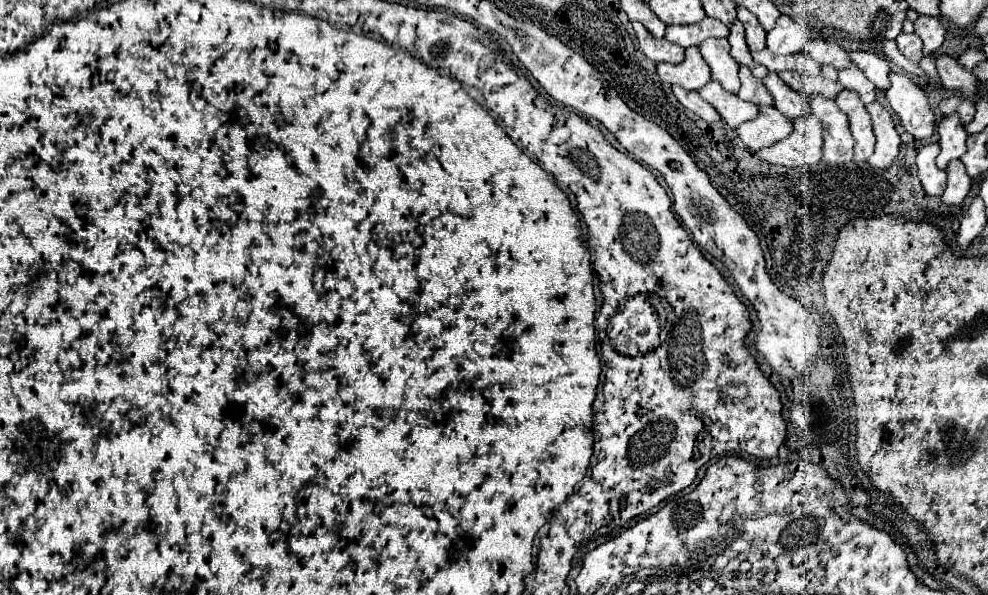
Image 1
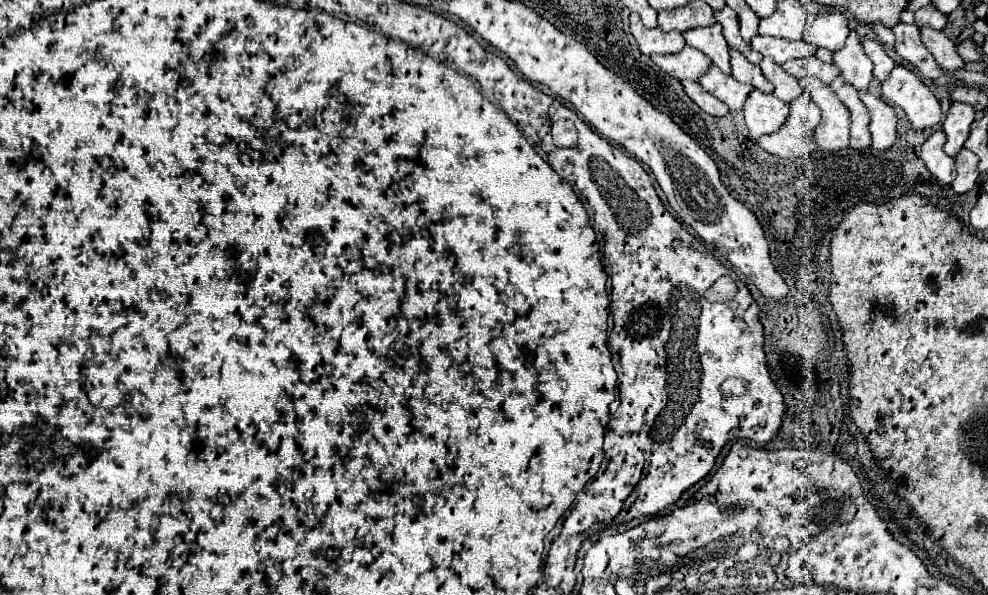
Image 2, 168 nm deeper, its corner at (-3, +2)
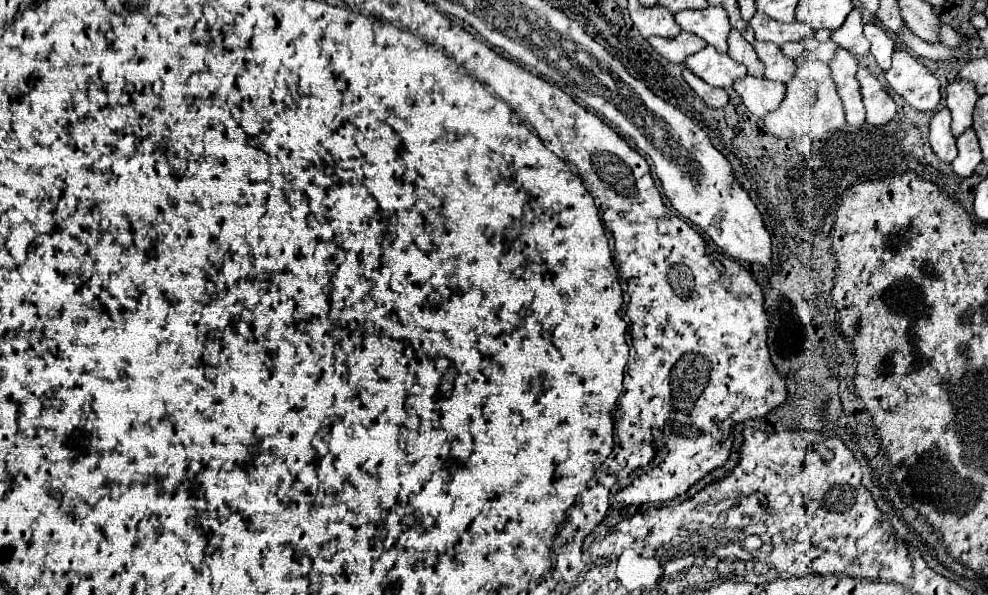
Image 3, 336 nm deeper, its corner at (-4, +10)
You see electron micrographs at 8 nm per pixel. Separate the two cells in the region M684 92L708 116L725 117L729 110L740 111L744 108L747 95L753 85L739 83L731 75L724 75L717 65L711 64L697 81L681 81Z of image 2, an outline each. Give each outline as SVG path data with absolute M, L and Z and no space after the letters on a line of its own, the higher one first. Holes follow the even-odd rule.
M713 64L697 80L708 93L725 103L729 110L735 111L743 110L747 95L754 89L753 85L739 83L731 75L724 75Z
M684 79L681 81L684 92L702 111L705 111L708 116L725 117L729 111L729 107L722 103L720 99L708 93L700 83L694 80Z

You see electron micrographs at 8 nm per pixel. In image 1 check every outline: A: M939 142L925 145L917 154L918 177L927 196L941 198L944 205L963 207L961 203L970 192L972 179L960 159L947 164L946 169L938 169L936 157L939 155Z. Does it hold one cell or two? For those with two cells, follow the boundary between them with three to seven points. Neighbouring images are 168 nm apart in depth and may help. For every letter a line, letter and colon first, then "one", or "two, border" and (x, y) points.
A: two, border (944, 169), (946, 182), (941, 196)

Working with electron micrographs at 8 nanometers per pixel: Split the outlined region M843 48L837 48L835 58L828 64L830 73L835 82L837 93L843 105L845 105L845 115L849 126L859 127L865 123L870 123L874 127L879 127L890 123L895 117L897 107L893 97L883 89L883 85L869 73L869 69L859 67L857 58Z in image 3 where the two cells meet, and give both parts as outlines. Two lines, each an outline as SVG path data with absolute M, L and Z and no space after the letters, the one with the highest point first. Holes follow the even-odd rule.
M837 48L835 58L828 64L837 93L843 105L849 126L859 127L866 123L866 109L863 106L860 84L856 74L859 69L857 58L843 48Z
M859 67L856 74L860 84L863 106L866 109L866 123L879 127L890 123L897 107L893 97L883 89L883 85L869 73L869 69Z

